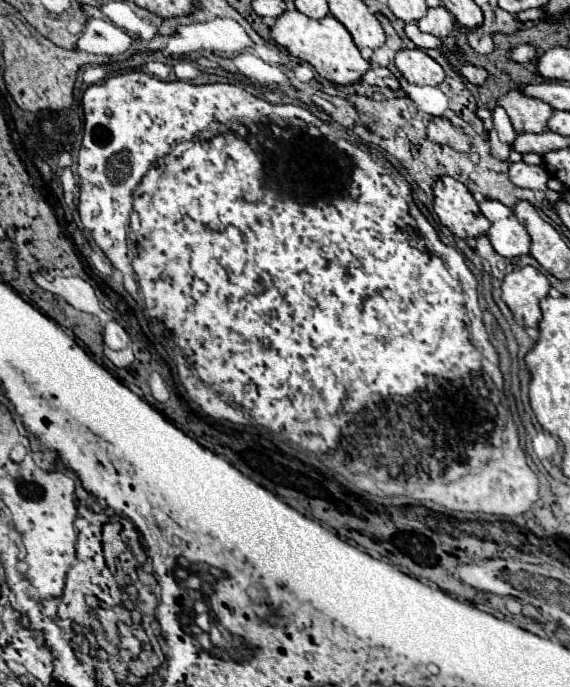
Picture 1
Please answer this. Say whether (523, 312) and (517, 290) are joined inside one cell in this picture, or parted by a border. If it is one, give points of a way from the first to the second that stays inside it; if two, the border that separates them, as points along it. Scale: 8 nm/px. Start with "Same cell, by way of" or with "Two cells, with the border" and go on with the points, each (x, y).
Same cell, by way of (517, 303)

